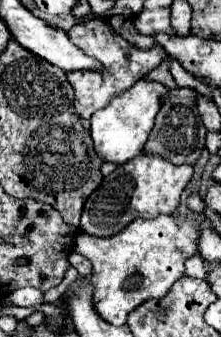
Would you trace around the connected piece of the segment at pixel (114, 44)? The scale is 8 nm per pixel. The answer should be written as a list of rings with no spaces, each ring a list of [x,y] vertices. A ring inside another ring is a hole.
[[[93,19],[91,23],[83,23],[83,25],[75,25],[71,31],[69,31],[69,39],[81,47],[83,51],[87,51],[87,55],[99,59],[105,67],[103,73],[89,73],[89,71],[75,71],[75,73],[69,73],[67,79],[69,83],[73,85],[75,89],[75,109],[77,113],[83,117],[83,119],[89,119],[97,109],[103,109],[107,107],[107,103],[121,95],[123,91],[127,91],[129,87],[133,87],[133,83],[137,83],[143,75],[147,75],[151,69],[155,69],[163,57],[165,57],[165,51],[163,47],[155,45],[147,51],[141,51],[137,49],[135,45],[127,43],[125,39],[121,39],[105,19]]]

